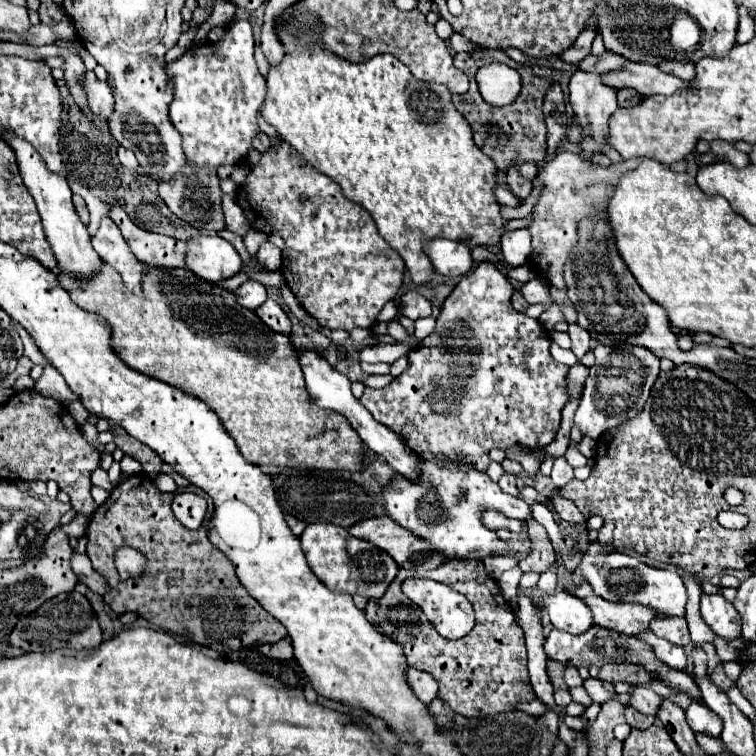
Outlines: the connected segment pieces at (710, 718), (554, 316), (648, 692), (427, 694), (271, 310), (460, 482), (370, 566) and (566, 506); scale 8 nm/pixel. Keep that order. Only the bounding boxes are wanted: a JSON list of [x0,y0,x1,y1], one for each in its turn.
[[686,703,722,737],[538,305,566,329],[630,685,662,715],[408,669,438,705],[256,299,290,335],[384,459,532,559],[300,523,398,599],[552,497,586,525]]

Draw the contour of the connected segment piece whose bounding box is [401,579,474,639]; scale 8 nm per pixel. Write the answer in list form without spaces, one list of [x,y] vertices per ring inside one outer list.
[[[407,579],[402,583],[401,589],[412,603],[416,603],[424,611],[428,621],[436,627],[436,631],[442,637],[460,639],[460,637],[464,637],[466,633],[472,631],[472,627],[474,627],[474,609],[472,609],[472,605],[460,593],[448,591],[448,585],[426,581],[426,579]]]

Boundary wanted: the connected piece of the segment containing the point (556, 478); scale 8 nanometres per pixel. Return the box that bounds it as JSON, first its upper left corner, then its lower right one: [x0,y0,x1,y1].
[552,457,574,489]

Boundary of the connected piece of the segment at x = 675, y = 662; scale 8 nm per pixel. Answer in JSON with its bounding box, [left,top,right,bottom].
[636,631,688,669]

